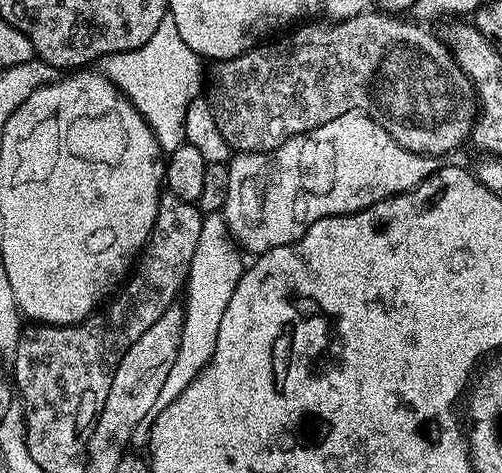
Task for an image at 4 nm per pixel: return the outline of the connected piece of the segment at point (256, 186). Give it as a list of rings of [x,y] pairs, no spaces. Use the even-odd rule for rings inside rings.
[[[363,112],[342,114],[314,130],[290,138],[275,152],[242,152],[233,157],[228,164],[230,194],[226,194],[222,211],[228,235],[245,253],[251,254],[294,243],[322,218],[351,216],[392,196],[410,192],[442,166],[437,157],[403,148],[377,120],[371,120]]]

